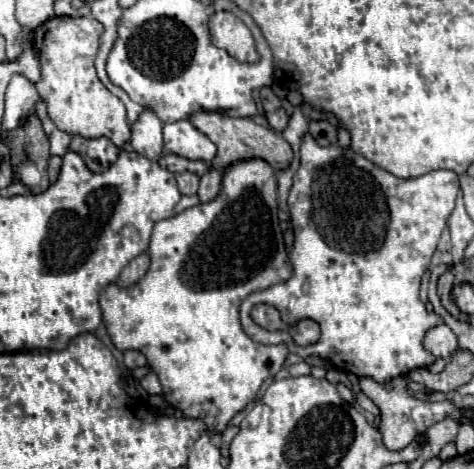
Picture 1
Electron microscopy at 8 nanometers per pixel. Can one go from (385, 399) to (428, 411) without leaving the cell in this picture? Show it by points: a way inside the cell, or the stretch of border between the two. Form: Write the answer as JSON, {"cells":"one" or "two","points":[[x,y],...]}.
{"cells":"one","points":[[421,405]]}

